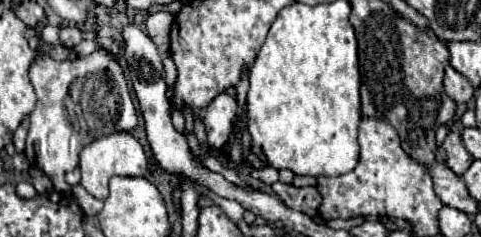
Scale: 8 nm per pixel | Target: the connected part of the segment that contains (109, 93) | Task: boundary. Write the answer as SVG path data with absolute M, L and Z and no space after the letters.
M39 49L39 53L45 57L41 59L39 55L39 59L33 63L29 71L31 83L37 93L37 107L29 115L29 133L27 133L24 154L28 159L28 152L34 151L35 165L47 173L53 187L57 191L69 193L71 187L65 183L63 175L79 165L81 149L91 141L95 141L97 137L111 135L117 131L131 131L137 125L137 113L127 87L127 77L123 75L119 63L105 49L97 49L89 57L81 57L75 61L53 61L51 57L47 57L45 51Z

